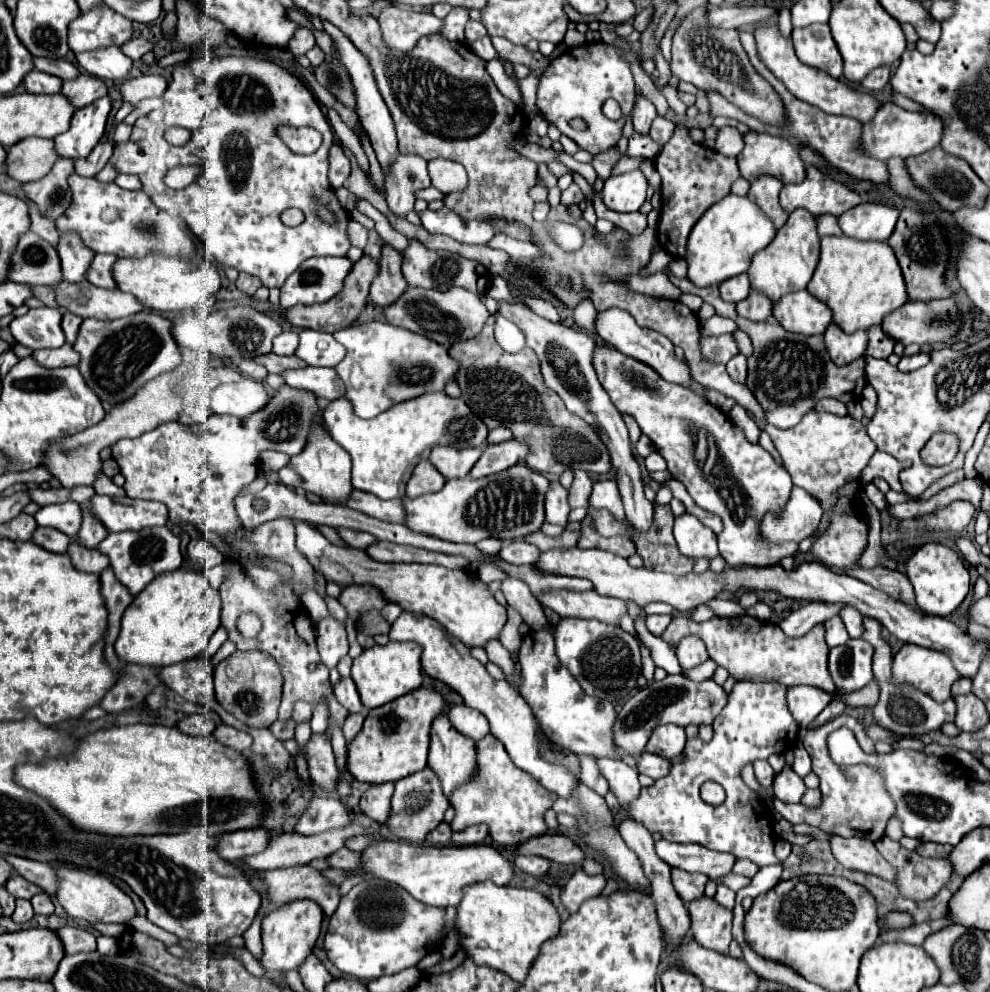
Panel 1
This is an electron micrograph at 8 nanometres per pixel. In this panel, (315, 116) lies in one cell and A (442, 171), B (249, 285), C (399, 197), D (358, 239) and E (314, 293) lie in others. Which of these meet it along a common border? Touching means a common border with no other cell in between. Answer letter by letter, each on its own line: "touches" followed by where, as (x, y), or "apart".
A: apart
B: touches (253, 276)
C: apart
D: touches (347, 234)
E: touches (309, 258)

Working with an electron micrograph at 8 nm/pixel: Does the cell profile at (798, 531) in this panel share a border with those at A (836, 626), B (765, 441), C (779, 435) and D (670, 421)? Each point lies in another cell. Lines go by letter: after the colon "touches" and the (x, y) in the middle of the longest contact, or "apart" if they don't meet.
A: apart
B: apart
C: touches (811, 495)
D: touches (777, 516)

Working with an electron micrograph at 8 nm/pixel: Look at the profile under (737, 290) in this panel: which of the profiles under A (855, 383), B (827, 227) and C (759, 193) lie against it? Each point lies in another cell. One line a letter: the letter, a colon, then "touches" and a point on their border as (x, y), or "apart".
A: touches (723, 298)
B: apart
C: apart

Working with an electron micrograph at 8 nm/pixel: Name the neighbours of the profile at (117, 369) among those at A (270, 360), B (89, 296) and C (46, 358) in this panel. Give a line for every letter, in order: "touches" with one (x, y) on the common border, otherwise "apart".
A: apart
B: touches (115, 318)
C: touches (77, 353)

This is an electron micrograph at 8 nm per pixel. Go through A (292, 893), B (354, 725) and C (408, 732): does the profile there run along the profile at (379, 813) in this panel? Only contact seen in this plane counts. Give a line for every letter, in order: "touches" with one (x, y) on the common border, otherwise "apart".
A: apart
B: apart
C: touches (383, 782)

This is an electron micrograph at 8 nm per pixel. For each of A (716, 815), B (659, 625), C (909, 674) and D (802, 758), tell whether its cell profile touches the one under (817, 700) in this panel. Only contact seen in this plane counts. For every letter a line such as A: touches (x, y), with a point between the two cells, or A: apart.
A: touches (789, 710)
B: apart
C: apart
D: apart

